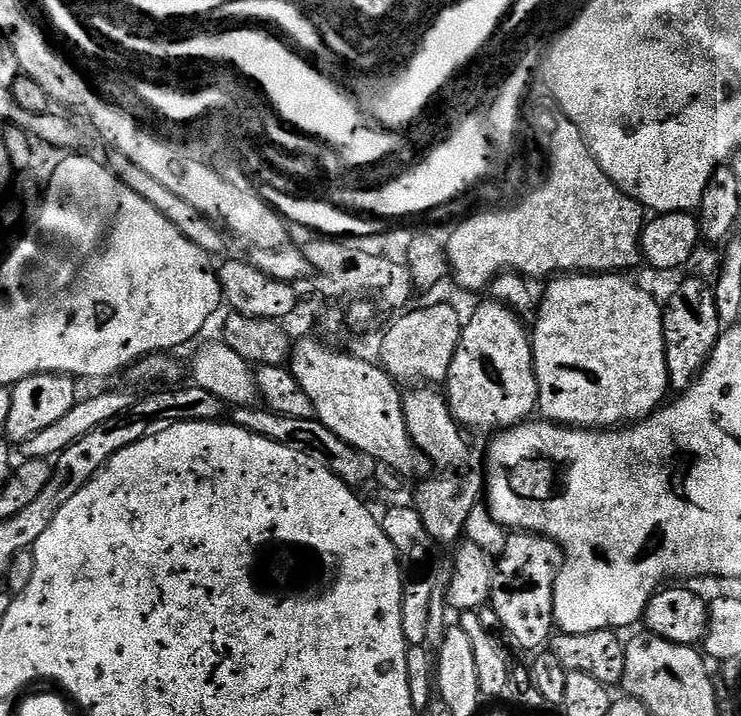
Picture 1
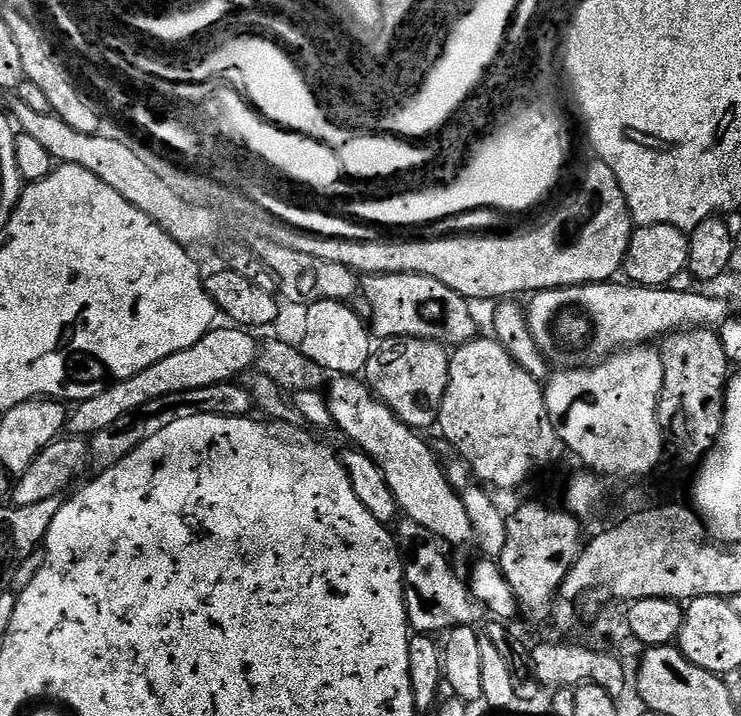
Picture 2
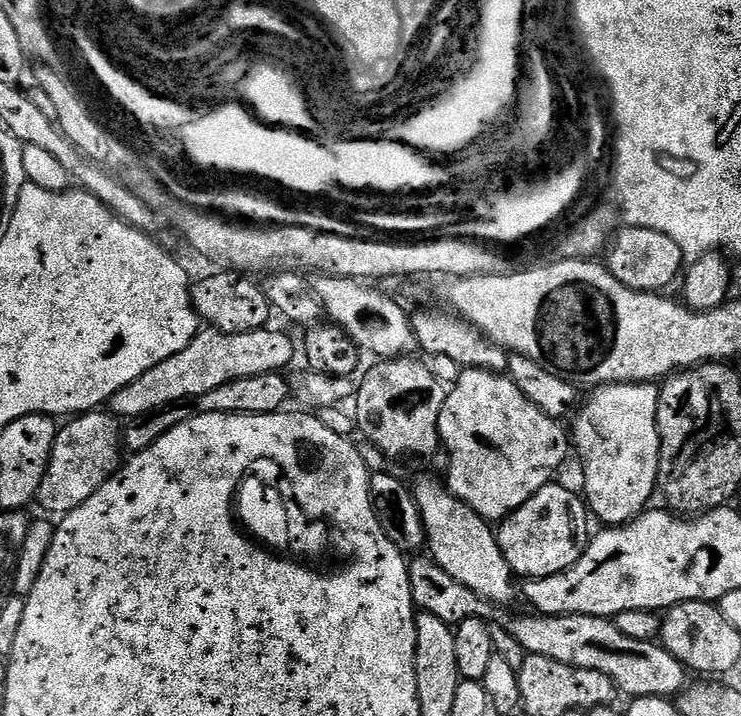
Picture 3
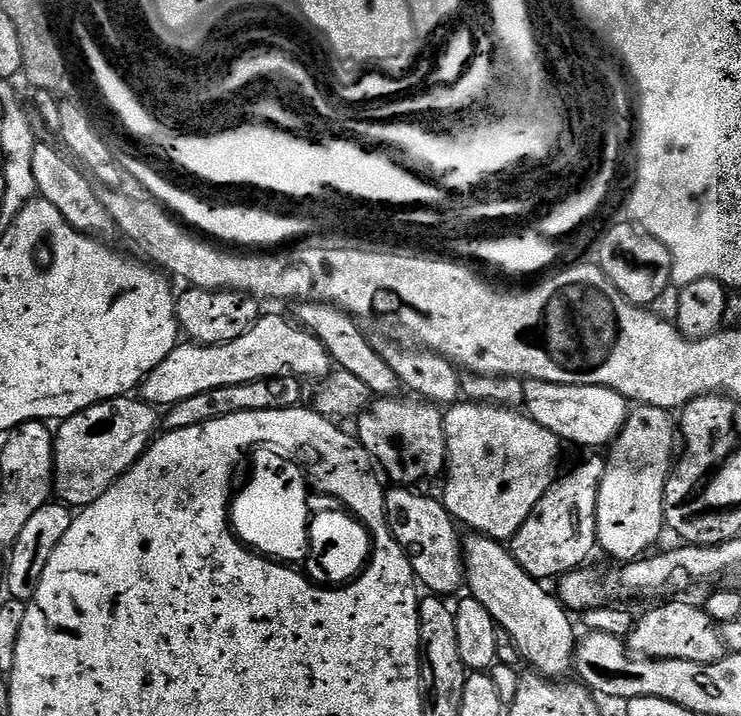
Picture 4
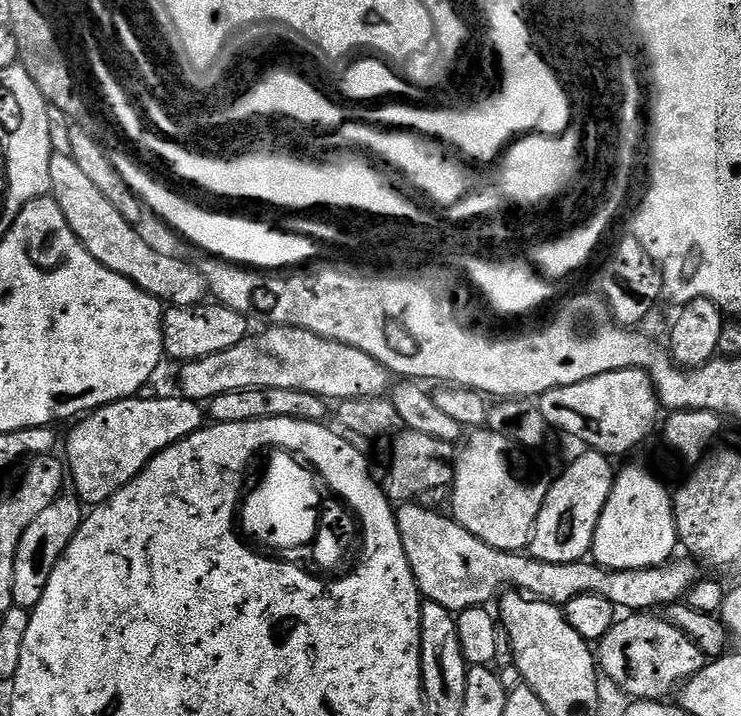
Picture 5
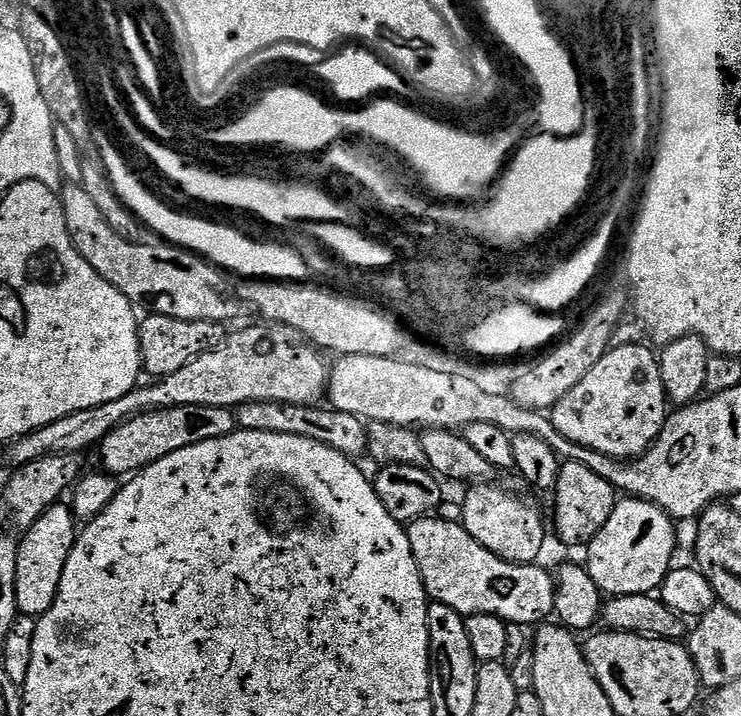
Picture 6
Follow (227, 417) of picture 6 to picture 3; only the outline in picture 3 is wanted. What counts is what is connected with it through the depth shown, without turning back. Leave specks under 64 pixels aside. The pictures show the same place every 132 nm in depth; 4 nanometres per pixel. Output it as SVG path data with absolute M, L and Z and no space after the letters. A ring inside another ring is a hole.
M93 410L77 415L65 424L68 425L57 431L35 499L35 503L41 504L46 511L59 514L78 510L78 506L93 496L122 463L122 424L117 417L104 410Z

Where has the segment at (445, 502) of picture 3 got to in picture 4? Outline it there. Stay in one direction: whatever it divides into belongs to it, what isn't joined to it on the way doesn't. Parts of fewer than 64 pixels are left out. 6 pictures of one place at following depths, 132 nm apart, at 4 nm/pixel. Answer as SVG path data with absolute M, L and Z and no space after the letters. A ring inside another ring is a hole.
M472 534L463 541L462 555L464 557L464 575L466 577L466 588L469 588L471 599L482 602L486 610L496 620L497 628L506 630L510 638L514 638L514 646L518 650L521 661L531 671L540 673L541 676L549 678L564 678L567 672L571 673L574 668L574 653L578 643L578 632L572 629L573 617L569 609L560 603L555 595L547 592L545 585L535 580L518 562L513 558L511 551L501 541L491 540L489 536Z

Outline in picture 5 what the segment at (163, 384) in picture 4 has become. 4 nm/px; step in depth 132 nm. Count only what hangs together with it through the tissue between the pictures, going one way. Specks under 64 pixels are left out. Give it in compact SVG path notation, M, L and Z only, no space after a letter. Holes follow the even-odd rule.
M265 327L264 332L249 335L247 340L222 350L222 354L210 354L201 360L190 360L180 372L179 395L185 400L207 402L218 394L247 388L277 388L278 390L302 390L315 396L323 396L329 402L381 396L389 391L390 373L370 354L354 350L342 342L322 338L301 328Z

